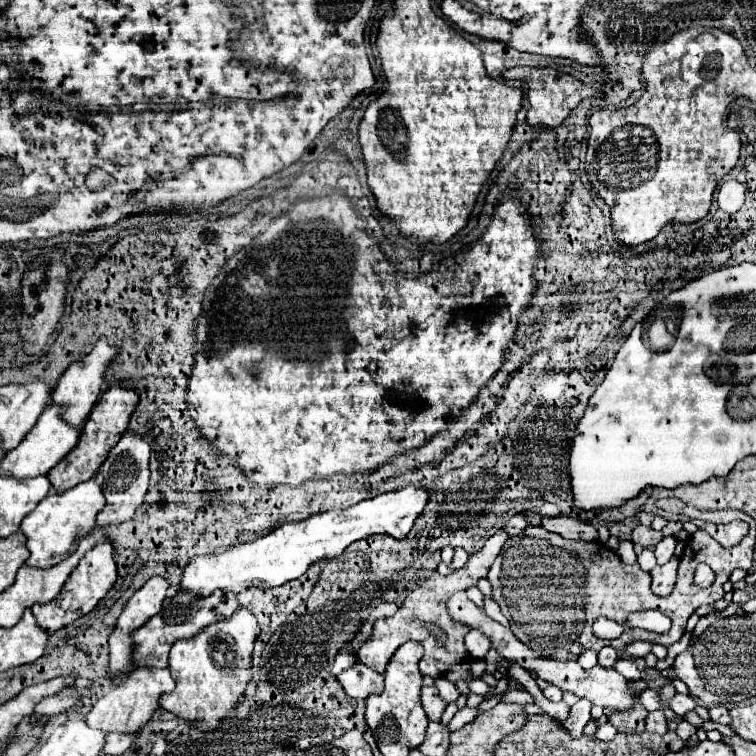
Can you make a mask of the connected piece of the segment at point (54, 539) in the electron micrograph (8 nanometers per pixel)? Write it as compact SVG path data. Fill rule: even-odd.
M94 479L80 483L66 493L50 493L46 499L42 499L36 509L24 517L20 533L26 535L26 547L30 551L30 557L26 559L24 565L28 567L38 567L38 569L48 569L54 567L56 563L62 563L76 547L76 543L96 527L96 515L104 509L104 495L102 489Z

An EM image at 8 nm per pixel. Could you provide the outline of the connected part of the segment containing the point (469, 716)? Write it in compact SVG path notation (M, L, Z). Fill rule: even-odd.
M462 707L462 709L458 709L456 711L456 715L454 715L454 719L448 723L448 729L450 731L456 731L456 729L460 729L462 725L466 725L466 723L470 723L470 721L474 721L476 717L478 717L478 713L480 713L480 709L478 707Z

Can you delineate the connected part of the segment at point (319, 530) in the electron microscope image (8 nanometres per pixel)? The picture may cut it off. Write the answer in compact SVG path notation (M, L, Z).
M404 487L400 491L390 491L374 499L360 501L358 505L346 509L330 509L298 523L284 523L274 533L252 543L236 545L226 553L196 557L184 569L180 591L192 591L206 597L216 589L240 593L248 587L278 587L304 575L306 569L316 561L336 559L354 541L378 533L386 533L394 539L404 539L410 533L414 519L422 513L428 495L430 493L426 489Z

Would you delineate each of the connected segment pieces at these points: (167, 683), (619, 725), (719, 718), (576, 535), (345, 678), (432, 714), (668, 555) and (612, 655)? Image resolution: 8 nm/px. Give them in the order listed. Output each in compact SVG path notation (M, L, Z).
M144 667L132 671L122 683L118 683L108 695L98 699L98 703L92 707L92 711L86 715L86 723L90 727L96 727L104 733L140 733L142 727L150 721L152 713L158 707L158 699L164 693L170 693L174 687L174 679L170 675L170 669L156 669L156 667Z
M636 705L630 711L624 713L614 713L608 717L608 721L618 729L618 733L642 733L644 725L646 725L646 715L648 711L642 705Z
M722 705L710 707L710 717L712 717L712 721L722 723L722 725L730 725L730 723L732 723L732 717L728 715L728 709L722 707Z
M546 517L542 519L542 527L550 533L558 533L564 539L580 539L580 541L598 539L598 531L590 523L582 523L572 517Z
M356 663L354 667L346 669L344 673L338 675L338 681L342 683L344 691L352 699L366 699L370 695L378 695L384 689L384 677L362 663Z
M422 687L422 705L424 705L424 711L430 721L440 721L442 713L446 709L446 703L438 695L436 687Z
M664 537L664 539L656 545L654 553L656 553L656 559L658 559L660 565L662 565L662 563L668 563L668 561L672 559L674 547L676 547L676 539L674 539L674 537Z
M604 647L604 649L598 653L598 665L600 665L600 667L606 667L606 669L612 669L618 659L620 659L620 653L618 653L614 647Z

